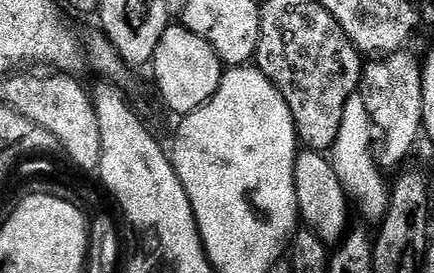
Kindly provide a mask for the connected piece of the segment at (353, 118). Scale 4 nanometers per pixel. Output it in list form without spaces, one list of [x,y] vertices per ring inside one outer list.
[[[362,95],[351,96],[345,106],[345,118],[341,118],[341,134],[337,134],[333,149],[335,173],[347,189],[347,195],[353,201],[354,207],[355,204],[359,207],[360,214],[379,222],[387,213],[389,196],[385,191],[385,184],[383,188],[383,180],[379,177],[380,169],[373,152],[371,156],[371,132],[373,133],[373,125],[367,116]]]

